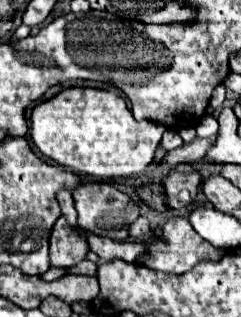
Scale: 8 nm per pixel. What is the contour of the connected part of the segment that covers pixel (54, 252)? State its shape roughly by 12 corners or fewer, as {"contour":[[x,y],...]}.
{"contour":[[60,217],[50,233],[50,265],[70,267],[88,243]]}

